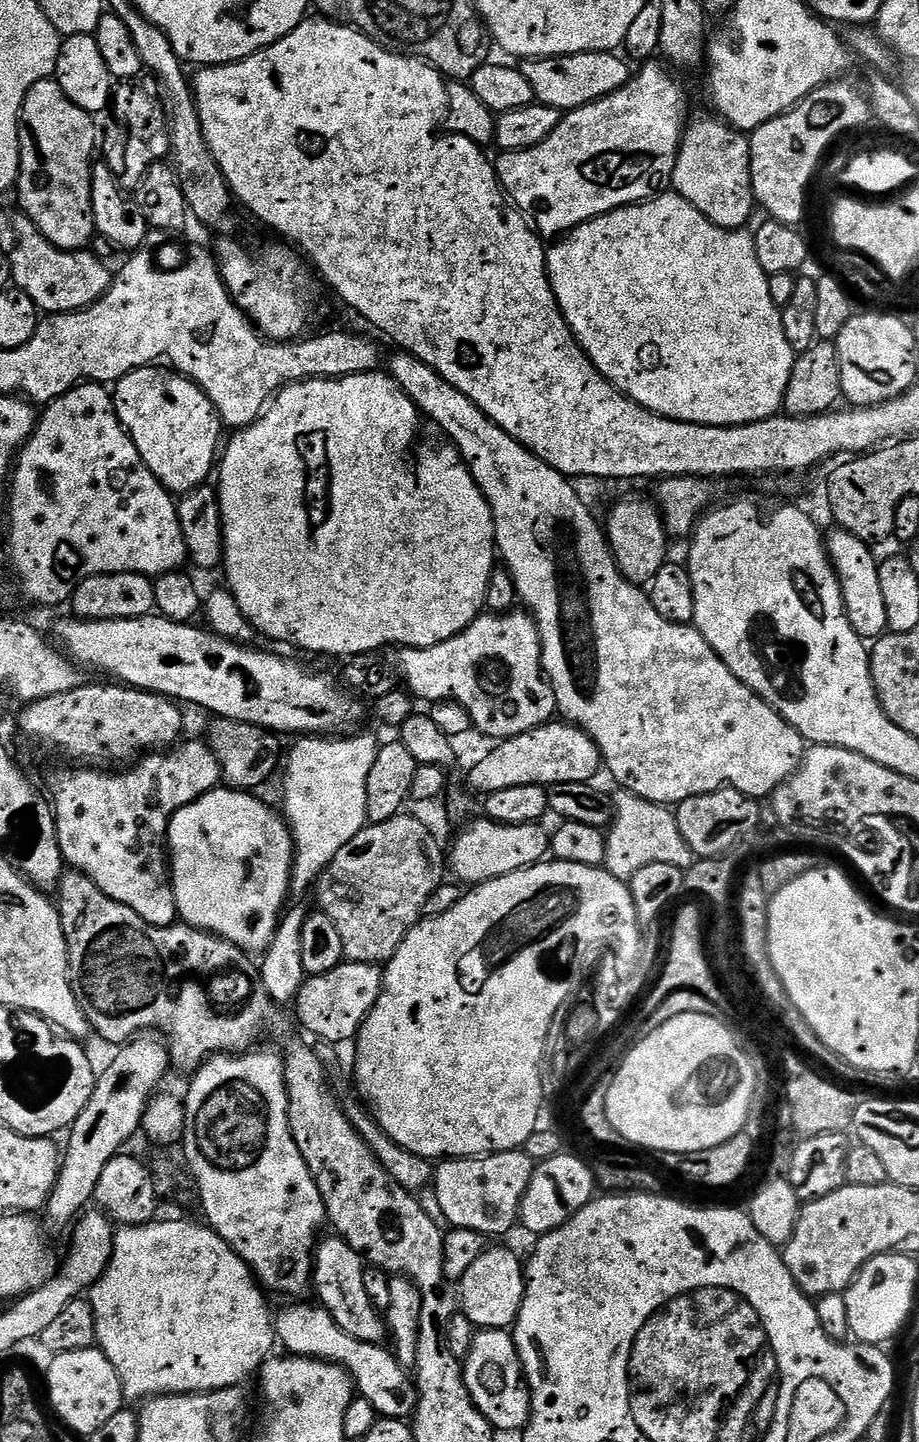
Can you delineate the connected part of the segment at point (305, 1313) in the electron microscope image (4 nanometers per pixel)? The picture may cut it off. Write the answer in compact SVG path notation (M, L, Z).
M292 1302L289 1308L277 1311L274 1316L276 1339L285 1344L293 1356L309 1356L312 1360L327 1360L341 1364L352 1376L355 1391L374 1410L389 1420L404 1420L416 1410L416 1386L413 1377L396 1361L396 1357L384 1344L371 1344L355 1340L334 1322L334 1318L322 1306Z

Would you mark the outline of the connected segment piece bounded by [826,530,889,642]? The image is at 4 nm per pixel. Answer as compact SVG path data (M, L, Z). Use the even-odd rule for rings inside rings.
M843 530L827 533L826 547L832 568L840 579L844 609L850 618L850 626L865 641L872 642L889 631L886 618L886 602L882 599L882 585L878 582L878 556L871 552L865 541Z

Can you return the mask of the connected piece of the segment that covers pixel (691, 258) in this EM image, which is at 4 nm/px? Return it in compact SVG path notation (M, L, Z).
M665 190L647 202L628 204L604 216L595 216L593 220L573 228L556 243L560 242L547 249L548 280L552 283L560 312L575 334L580 349L623 396L628 396L659 416L706 426L753 424L759 420L769 420L783 409L786 386L790 382L798 353L790 346L790 342L786 342L786 330L782 330L780 317L781 308L774 302L774 298L770 298L769 275L762 270L762 262L758 262L758 250L754 250L754 235L751 231L720 228L694 206L690 206L686 198Z

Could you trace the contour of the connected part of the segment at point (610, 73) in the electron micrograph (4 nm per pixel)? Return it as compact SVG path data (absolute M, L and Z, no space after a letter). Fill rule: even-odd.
M583 52L526 60L523 61L522 71L539 103L551 108L571 110L592 104L595 100L614 94L622 86L626 86L630 75L627 63L629 64L629 61L616 52Z

